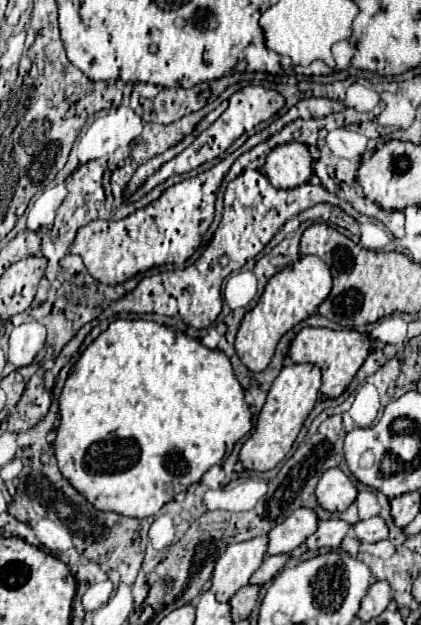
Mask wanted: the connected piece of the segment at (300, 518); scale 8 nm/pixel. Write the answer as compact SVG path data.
M297 509L291 513L281 525L273 527L267 537L267 555L279 555L279 553L291 553L297 549L311 533L317 529L317 517L311 509Z

